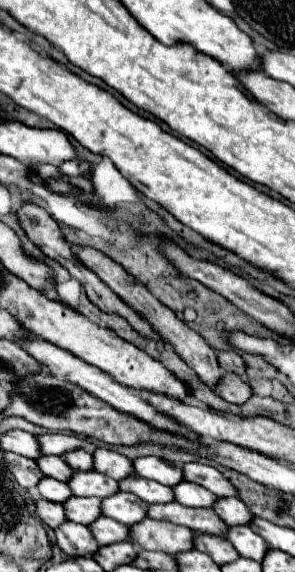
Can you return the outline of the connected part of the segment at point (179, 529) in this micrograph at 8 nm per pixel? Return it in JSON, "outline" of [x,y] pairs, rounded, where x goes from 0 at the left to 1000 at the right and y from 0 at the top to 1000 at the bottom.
{"outline":[[[495,906],[441,920],[441,948],[495,962],[536,962],[590,972],[658,958],[658,930],[631,920]]]}

